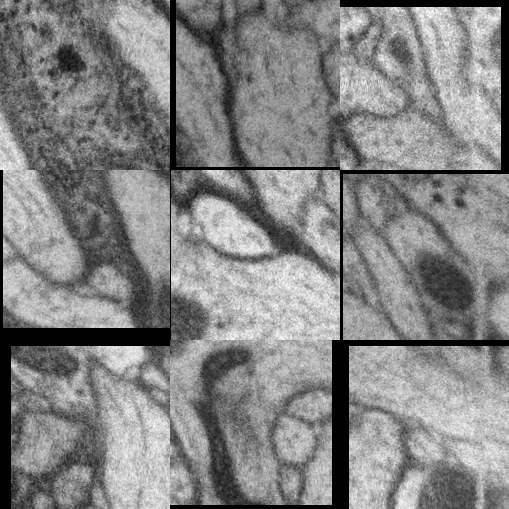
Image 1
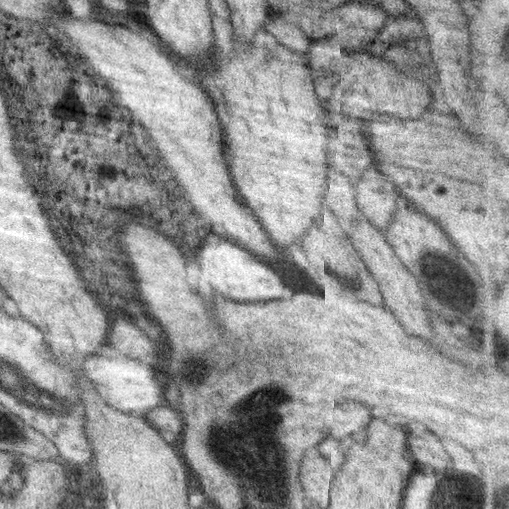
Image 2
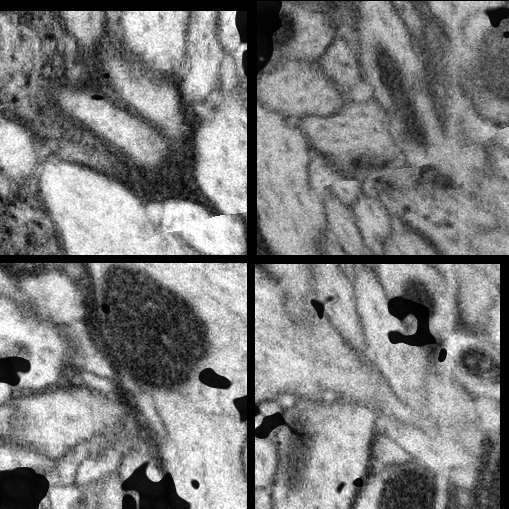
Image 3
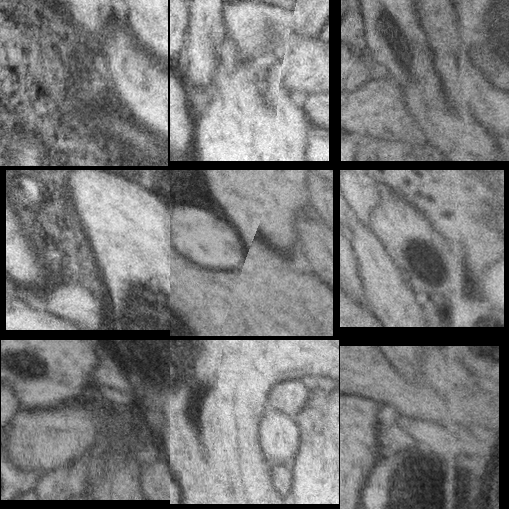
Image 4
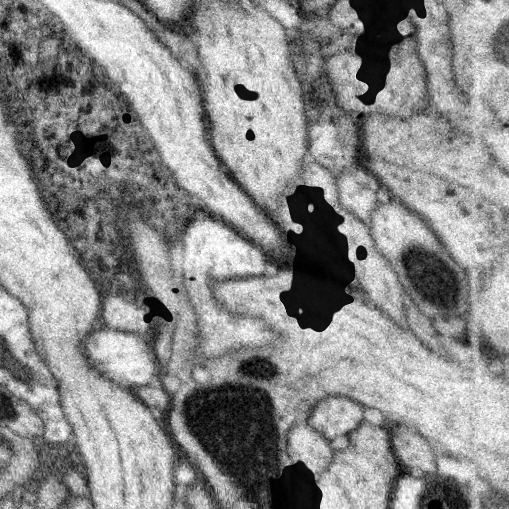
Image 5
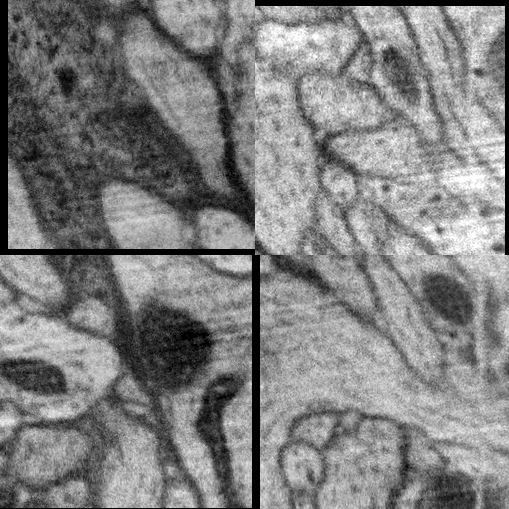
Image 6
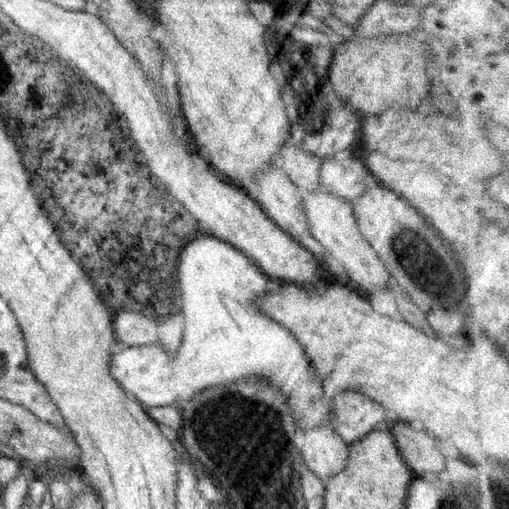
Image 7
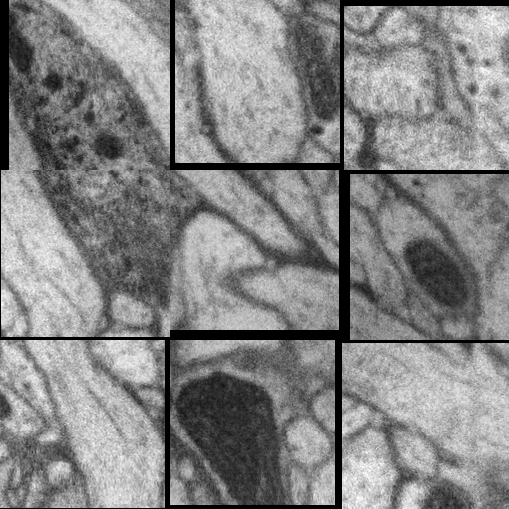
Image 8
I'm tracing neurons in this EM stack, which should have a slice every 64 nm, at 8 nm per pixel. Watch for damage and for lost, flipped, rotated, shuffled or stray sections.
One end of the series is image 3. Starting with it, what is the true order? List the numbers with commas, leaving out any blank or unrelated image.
3, 4, 6, 1, 2, 5, 8, 7

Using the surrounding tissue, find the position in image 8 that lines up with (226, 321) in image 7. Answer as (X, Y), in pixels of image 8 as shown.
(224, 300)

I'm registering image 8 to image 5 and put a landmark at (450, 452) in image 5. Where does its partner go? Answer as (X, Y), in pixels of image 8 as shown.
(452, 455)

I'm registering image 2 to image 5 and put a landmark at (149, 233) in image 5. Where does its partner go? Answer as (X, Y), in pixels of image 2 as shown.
(163, 258)

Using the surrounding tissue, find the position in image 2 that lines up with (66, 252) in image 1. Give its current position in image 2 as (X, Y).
(75, 313)

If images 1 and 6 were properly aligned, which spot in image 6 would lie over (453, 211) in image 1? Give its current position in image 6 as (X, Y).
(441, 224)

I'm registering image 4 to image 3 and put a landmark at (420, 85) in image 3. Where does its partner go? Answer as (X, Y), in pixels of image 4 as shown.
(430, 59)

